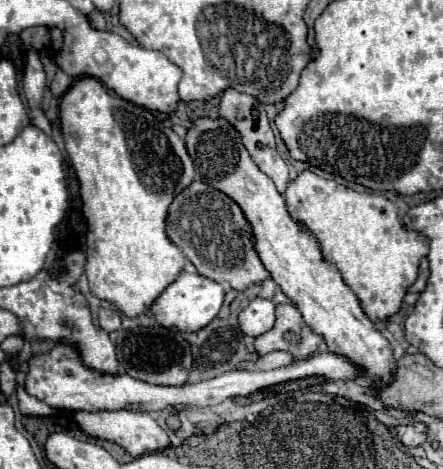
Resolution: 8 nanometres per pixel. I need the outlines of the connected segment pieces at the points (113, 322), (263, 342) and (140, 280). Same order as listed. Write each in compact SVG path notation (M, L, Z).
M101 309L99 311L99 325L105 329L105 331L117 331L121 327L121 317L117 311L111 311L111 309Z
M293 303L277 305L275 325L255 339L257 355L267 355L271 351L293 351L299 359L313 355L323 339L315 335L305 321L301 321L303 317Z
M95 77L73 81L61 95L59 119L65 149L79 179L79 195L83 201L81 211L87 221L85 275L91 293L113 303L125 317L145 315L151 311L155 299L181 275L185 265L183 251L165 233L171 201L189 187L195 177L195 167L185 141L151 111L117 97Z

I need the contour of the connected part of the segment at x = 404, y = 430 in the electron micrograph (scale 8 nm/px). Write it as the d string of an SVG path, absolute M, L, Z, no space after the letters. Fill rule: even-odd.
M411 423L411 425L397 425L395 435L403 447L419 447L427 439L427 425L425 423Z

